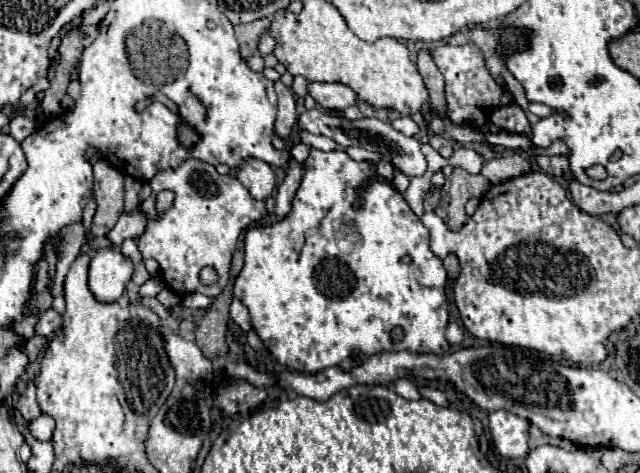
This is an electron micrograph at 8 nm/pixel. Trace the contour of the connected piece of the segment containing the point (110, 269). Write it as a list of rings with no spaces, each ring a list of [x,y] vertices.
[[[120,248],[98,250],[90,262],[88,286],[100,302],[116,302],[134,272],[132,262],[122,256]]]

